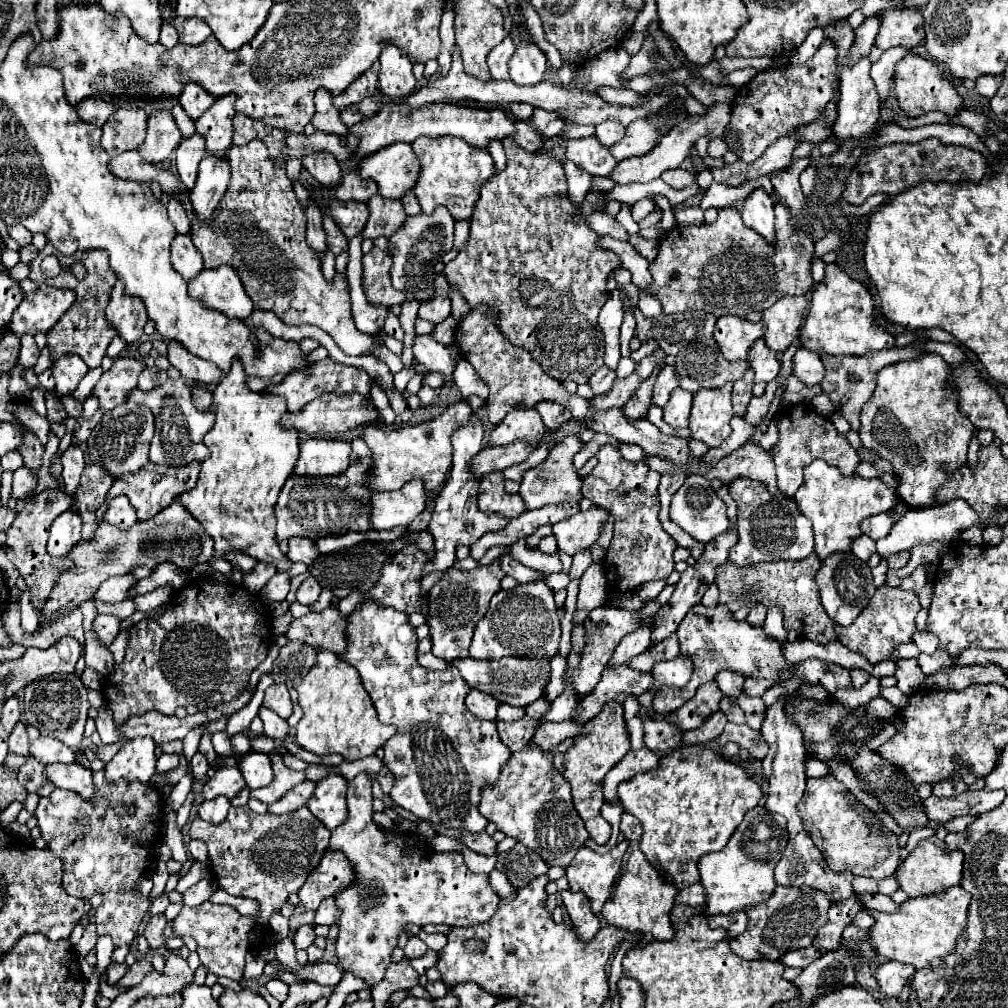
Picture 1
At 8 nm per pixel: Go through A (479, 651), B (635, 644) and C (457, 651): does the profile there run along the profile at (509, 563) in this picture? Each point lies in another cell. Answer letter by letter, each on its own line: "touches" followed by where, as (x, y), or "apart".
A: touches (531, 581)
B: apart
C: touches (500, 567)

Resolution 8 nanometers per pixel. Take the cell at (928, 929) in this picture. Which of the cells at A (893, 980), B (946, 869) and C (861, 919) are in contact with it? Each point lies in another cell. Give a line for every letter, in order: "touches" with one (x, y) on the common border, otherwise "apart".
A: touches (903, 962)
B: touches (934, 893)
C: touches (873, 922)

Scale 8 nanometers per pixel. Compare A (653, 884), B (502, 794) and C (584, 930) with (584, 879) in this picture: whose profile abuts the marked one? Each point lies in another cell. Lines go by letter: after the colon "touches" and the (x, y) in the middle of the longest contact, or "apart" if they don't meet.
A: touches (619, 875)
B: touches (575, 856)
C: touches (584, 896)

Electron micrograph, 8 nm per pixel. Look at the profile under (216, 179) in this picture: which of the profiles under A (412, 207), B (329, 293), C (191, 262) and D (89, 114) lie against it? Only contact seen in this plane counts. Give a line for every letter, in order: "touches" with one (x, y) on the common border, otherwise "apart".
A: apart
B: touches (229, 180)
C: apart
D: apart

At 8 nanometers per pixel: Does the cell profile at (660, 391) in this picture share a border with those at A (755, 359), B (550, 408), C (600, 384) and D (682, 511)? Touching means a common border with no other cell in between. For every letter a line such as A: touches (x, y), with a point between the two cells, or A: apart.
A: apart
B: apart
C: apart
D: apart

